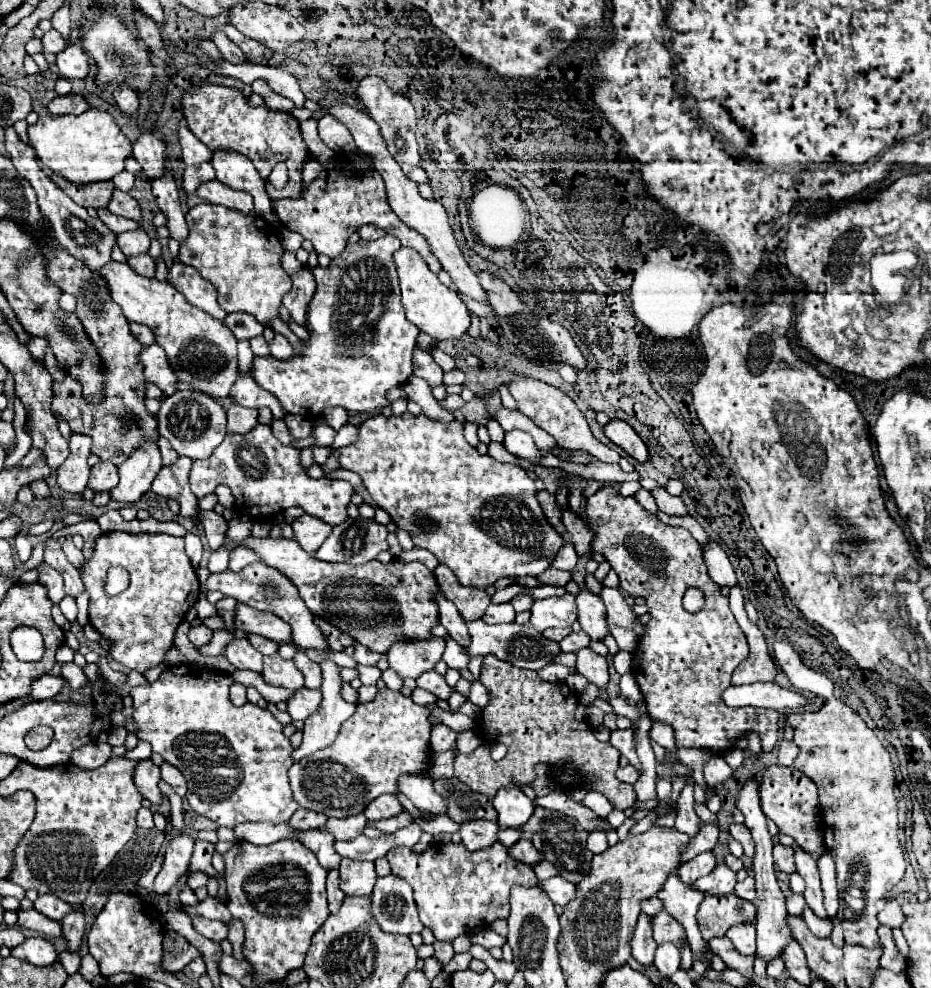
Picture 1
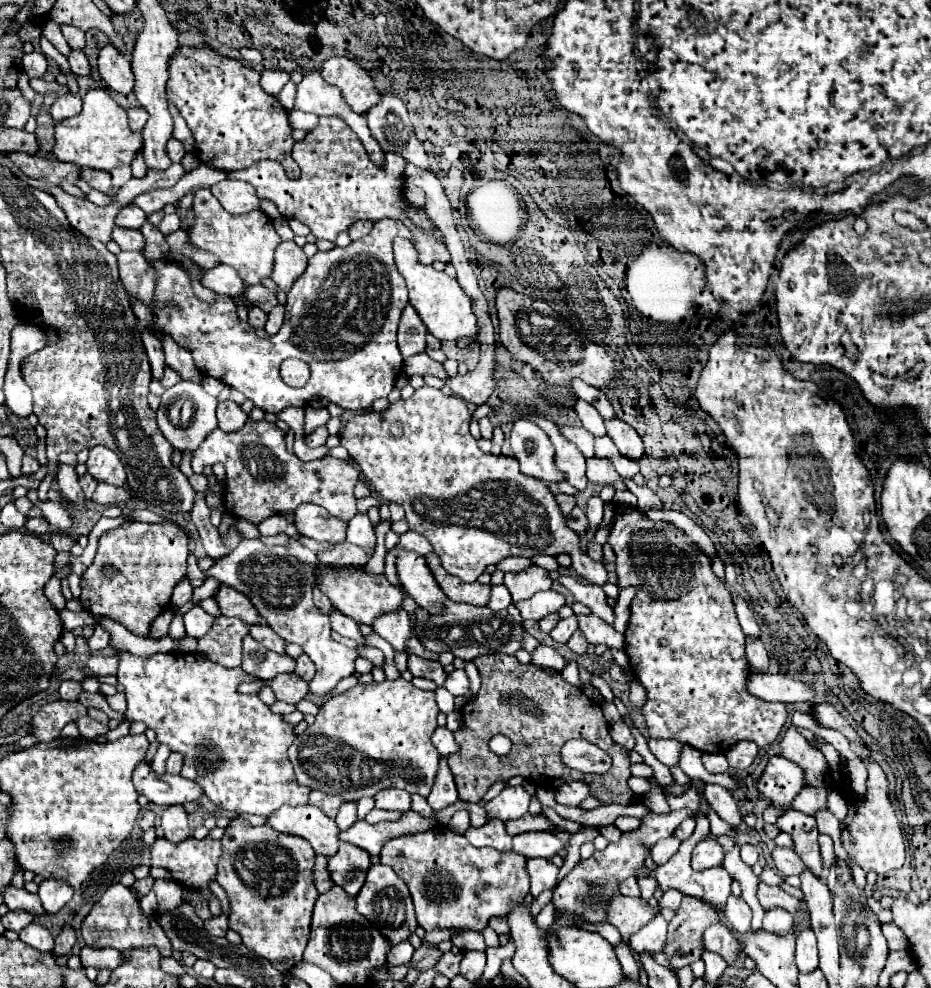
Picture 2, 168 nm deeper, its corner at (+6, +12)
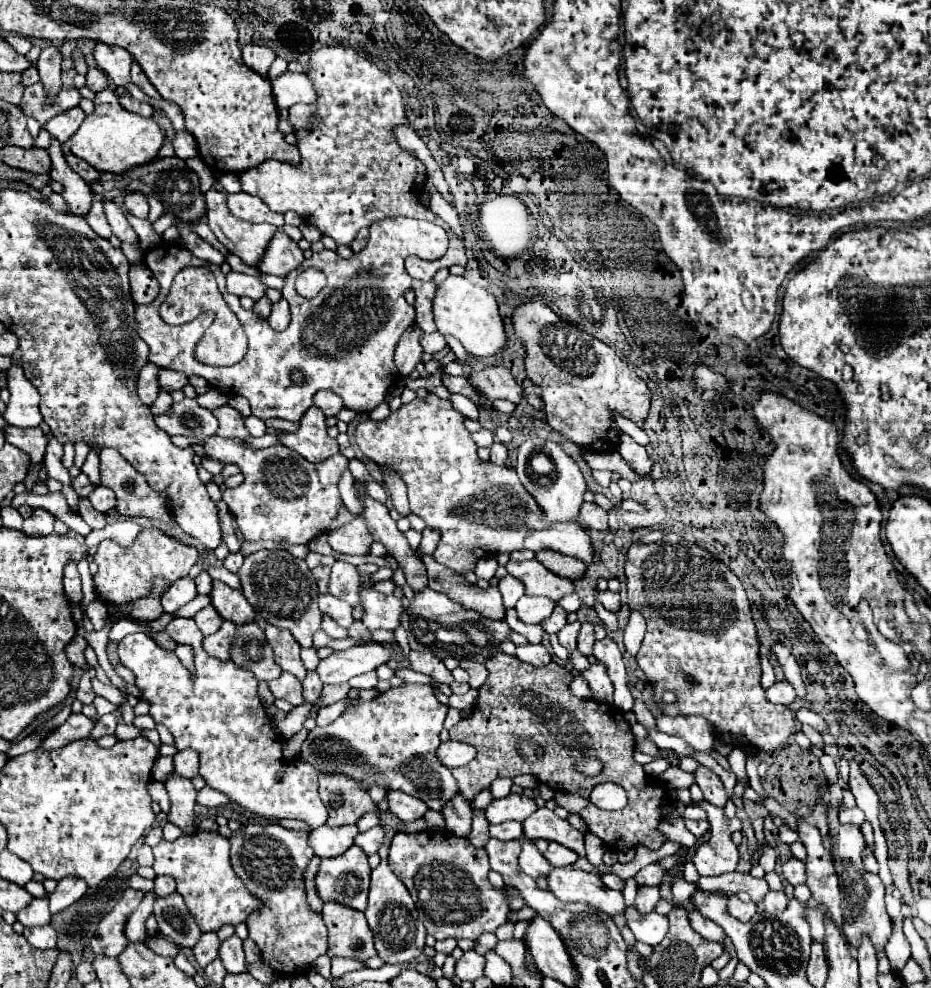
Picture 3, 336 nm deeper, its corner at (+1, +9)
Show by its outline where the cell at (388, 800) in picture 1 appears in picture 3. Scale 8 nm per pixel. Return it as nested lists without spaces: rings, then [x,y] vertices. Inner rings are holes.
[[[389,791],[387,803],[389,803],[389,811],[397,815],[401,821],[415,821],[423,817],[423,813],[429,809],[421,799],[401,791]]]

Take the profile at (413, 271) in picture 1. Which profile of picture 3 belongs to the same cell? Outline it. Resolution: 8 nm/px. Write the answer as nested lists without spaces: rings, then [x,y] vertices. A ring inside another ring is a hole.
[[[449,275],[447,281],[443,281],[433,299],[433,315],[435,315],[435,325],[437,331],[447,337],[453,335],[463,343],[467,353],[475,357],[491,357],[499,349],[505,347],[505,331],[503,331],[503,319],[497,311],[495,297],[487,293],[483,287],[477,287],[469,283],[465,277]]]

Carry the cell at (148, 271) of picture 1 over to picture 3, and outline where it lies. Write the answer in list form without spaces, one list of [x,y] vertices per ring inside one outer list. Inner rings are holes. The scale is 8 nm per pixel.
[[[105,201],[105,215],[107,215],[107,221],[113,229],[113,233],[119,237],[119,241],[123,243],[137,243],[137,233],[129,227],[123,211],[119,209],[119,205],[115,201]]]

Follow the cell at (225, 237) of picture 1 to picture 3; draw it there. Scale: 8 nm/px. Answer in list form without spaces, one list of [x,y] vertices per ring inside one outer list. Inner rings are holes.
[[[209,189],[205,193],[205,203],[207,203],[207,225],[209,229],[215,233],[215,237],[225,245],[225,249],[229,253],[235,253],[237,257],[241,257],[241,261],[245,265],[257,265],[261,261],[261,257],[265,255],[265,249],[267,245],[271,243],[271,239],[275,237],[277,233],[277,227],[269,225],[269,223],[247,223],[247,221],[241,221],[237,217],[233,217],[227,209],[227,203],[225,203],[225,191],[223,189]]]

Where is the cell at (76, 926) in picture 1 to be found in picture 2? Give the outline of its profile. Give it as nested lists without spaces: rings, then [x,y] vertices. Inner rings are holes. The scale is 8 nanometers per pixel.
[[[64,928],[64,930],[56,936],[56,944],[54,944],[54,950],[52,950],[54,958],[68,956],[70,950],[72,950],[72,946],[74,946],[74,942],[76,942],[76,936],[74,936],[72,928]]]

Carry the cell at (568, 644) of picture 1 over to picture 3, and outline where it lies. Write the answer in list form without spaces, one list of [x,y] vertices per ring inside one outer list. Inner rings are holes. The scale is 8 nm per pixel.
[[[573,621],[567,623],[561,631],[559,631],[559,643],[567,649],[567,651],[575,651],[577,649],[577,633],[579,633],[581,621]]]

